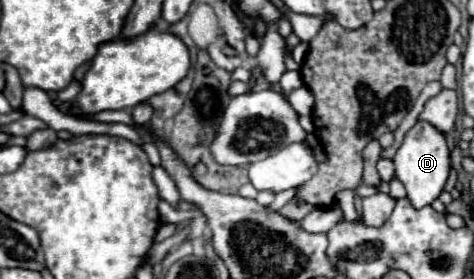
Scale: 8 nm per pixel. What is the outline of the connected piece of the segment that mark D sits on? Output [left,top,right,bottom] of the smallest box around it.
[394,121,450,209]

